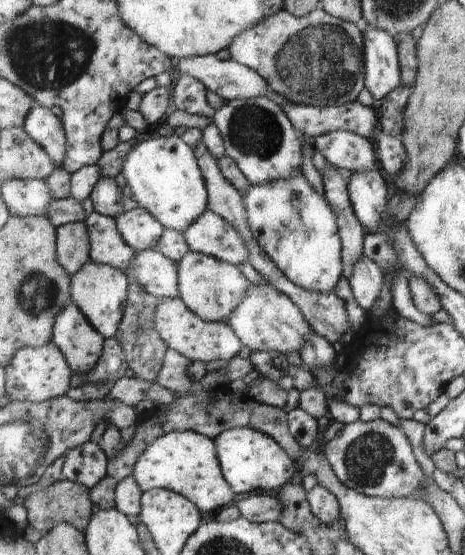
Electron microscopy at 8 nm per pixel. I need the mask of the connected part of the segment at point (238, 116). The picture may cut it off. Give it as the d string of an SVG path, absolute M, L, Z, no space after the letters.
M269 97L227 101L212 116L227 155L251 185L288 181L303 174L304 148L300 132Z

